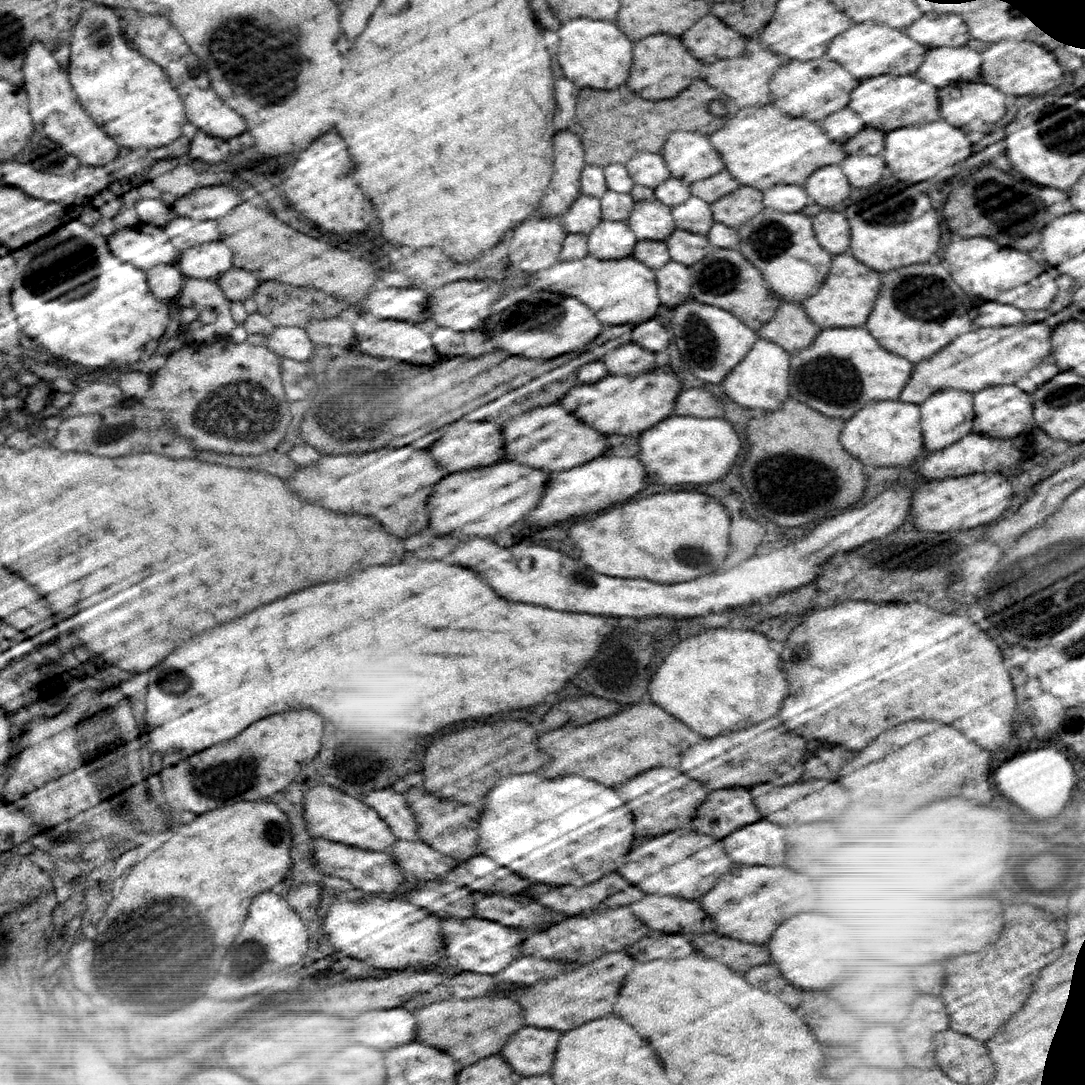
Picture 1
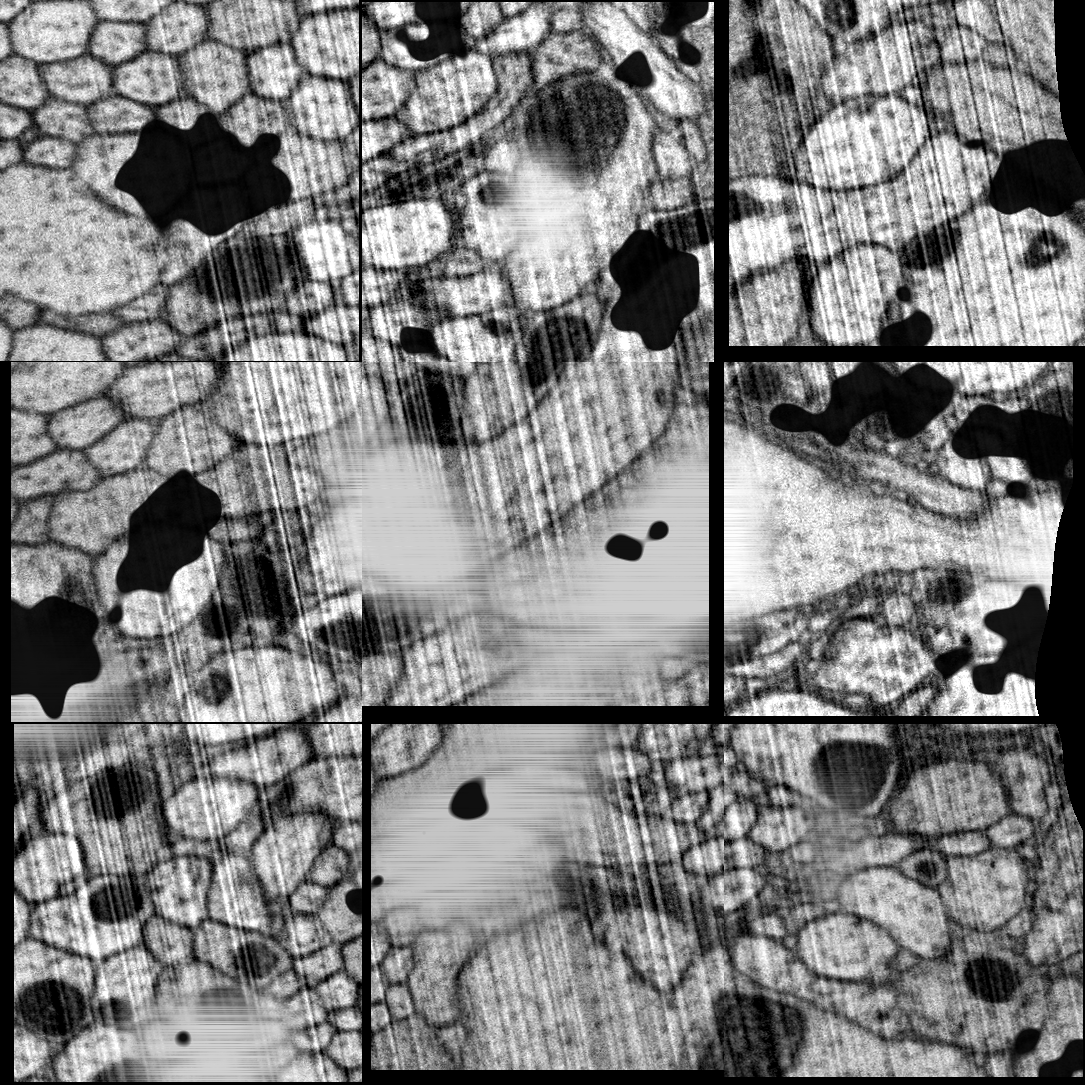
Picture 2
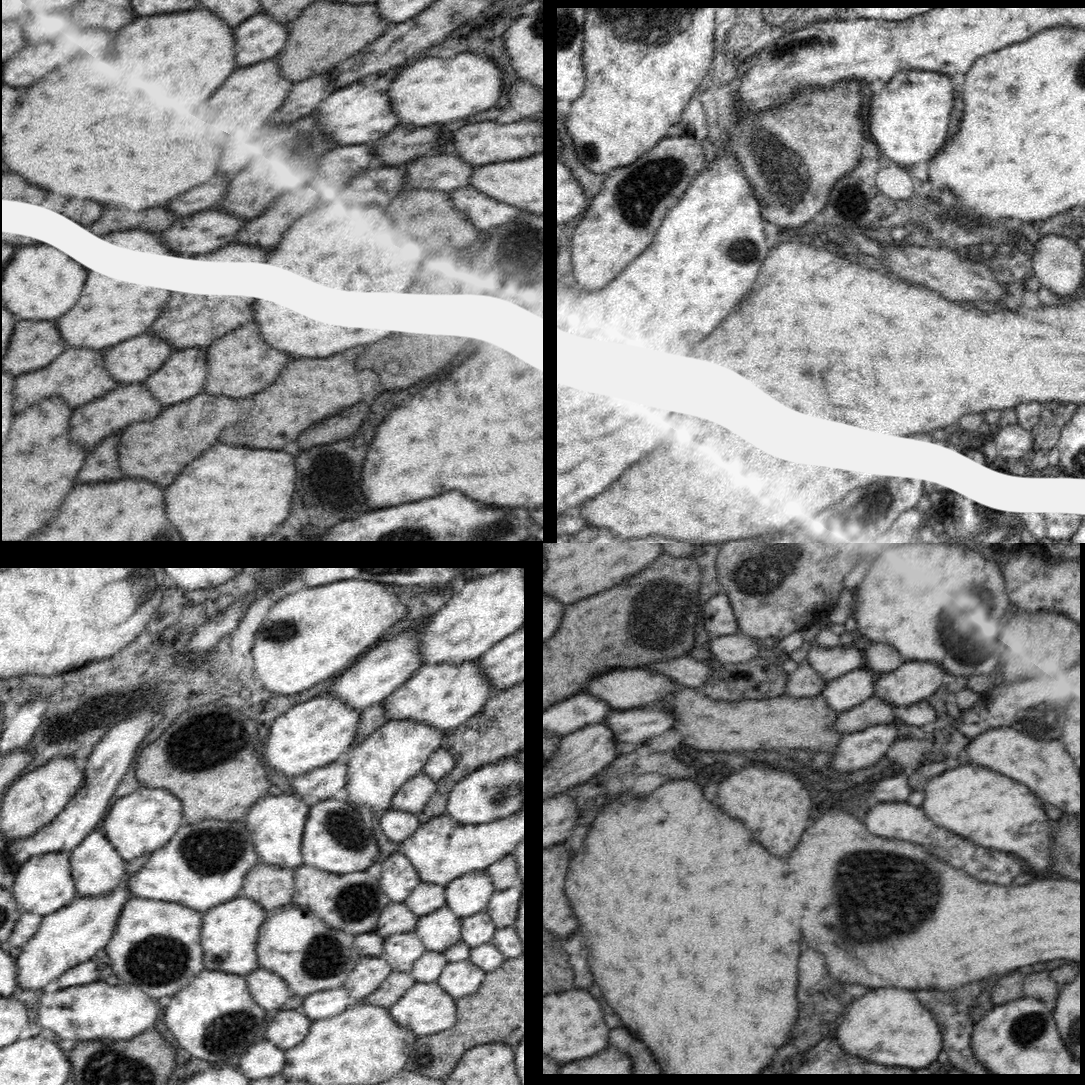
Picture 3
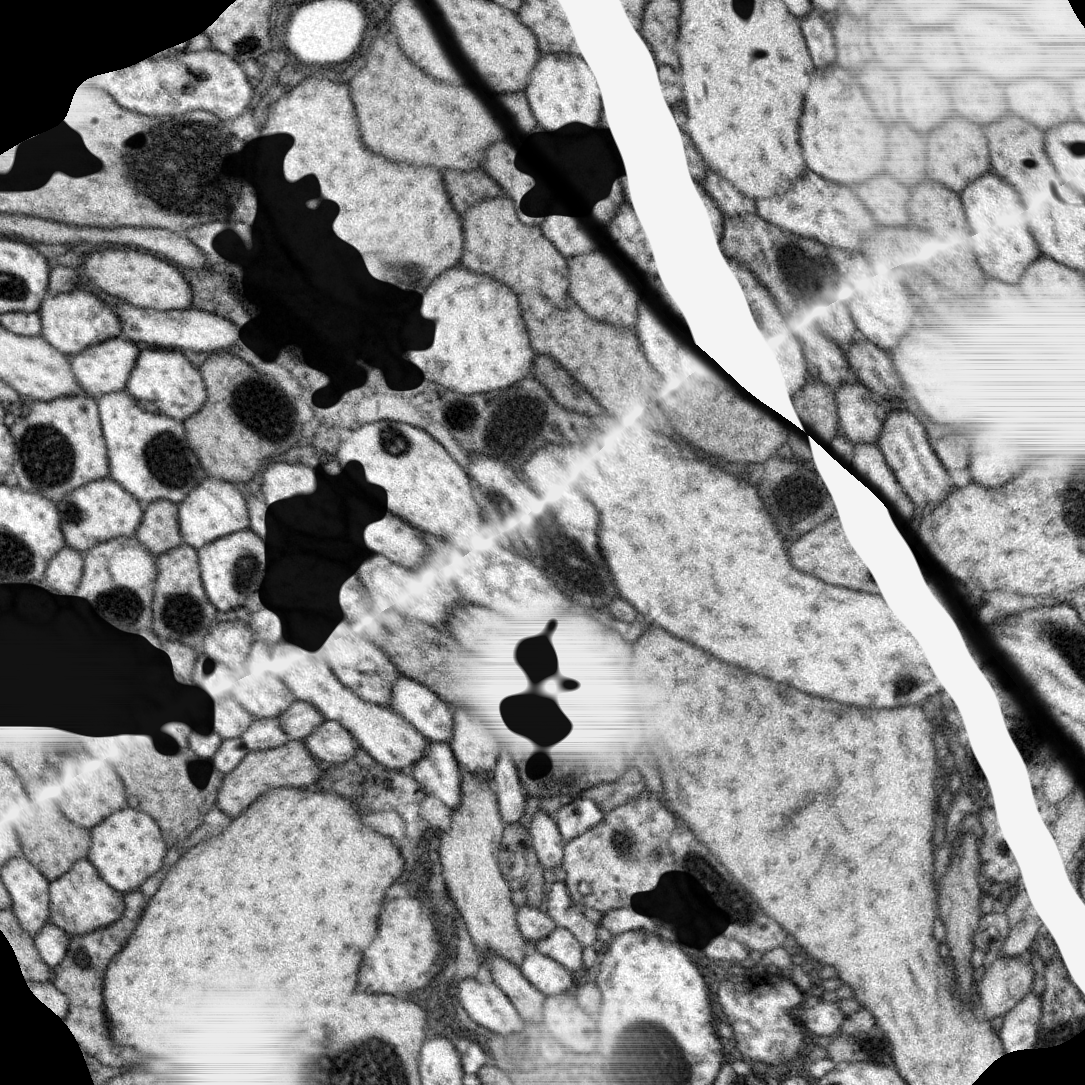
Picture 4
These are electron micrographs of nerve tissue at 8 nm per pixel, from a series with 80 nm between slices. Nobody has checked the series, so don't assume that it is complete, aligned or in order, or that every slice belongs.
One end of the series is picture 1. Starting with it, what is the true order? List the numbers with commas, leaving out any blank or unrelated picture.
1, 3, 4, 2

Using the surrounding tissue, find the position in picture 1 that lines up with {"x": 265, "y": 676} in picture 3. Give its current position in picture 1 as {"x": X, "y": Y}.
{"x": 720, "y": 521}

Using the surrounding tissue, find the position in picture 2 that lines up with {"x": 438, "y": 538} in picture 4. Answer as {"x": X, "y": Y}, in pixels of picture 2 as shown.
{"x": 312, "y": 707}

